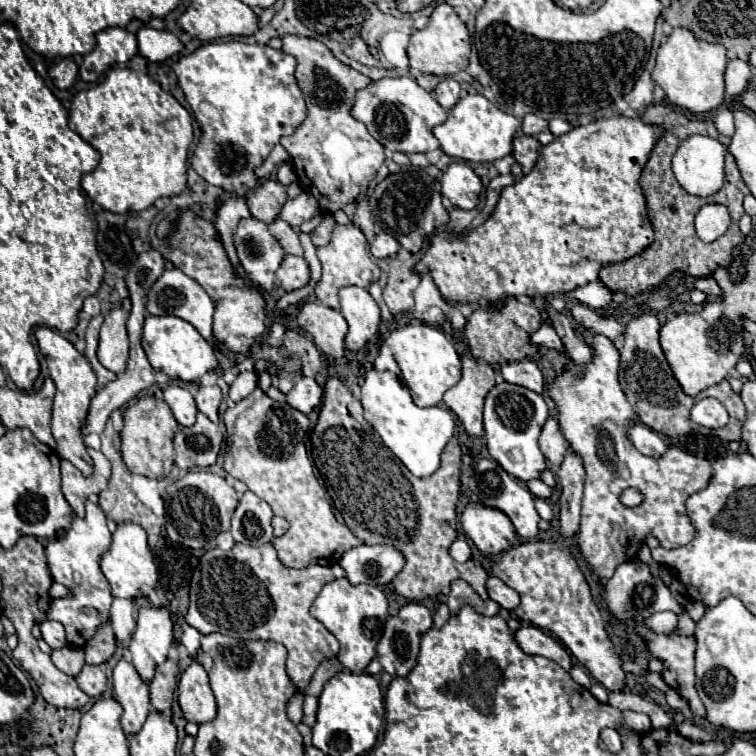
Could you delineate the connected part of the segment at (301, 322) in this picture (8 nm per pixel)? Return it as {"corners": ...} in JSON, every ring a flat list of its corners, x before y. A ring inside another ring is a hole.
{"corners":[[304,301,296,311,298,327,312,337,316,347,330,357,340,359,344,355,344,337,348,323,340,311,334,311,316,301]]}

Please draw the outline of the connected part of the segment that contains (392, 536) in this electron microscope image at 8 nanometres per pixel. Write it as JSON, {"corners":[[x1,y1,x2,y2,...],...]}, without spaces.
{"corners":[[330,377,326,381,326,387,324,387,322,411,320,411,320,417,312,429,310,439,312,439,314,465,318,467,320,475,324,477,324,485,334,501,334,507,340,511,346,525,368,545,388,543,388,545,398,547,404,553,406,565,392,581,394,591,398,595,412,599,412,601,422,601,426,597,436,597,440,593,448,595,450,581,460,577,460,579,468,581,484,601,488,599,488,593,484,587,488,571,480,565,480,561,470,559,466,563,456,563,448,553,450,545,456,539,456,503,459,501,460,468,462,465,462,452,458,447,456,435,444,447,438,471,426,479,414,477,404,467,404,463,382,443,380,435,372,429,372,425,364,419,362,405,350,393,350,389,338,377]]}

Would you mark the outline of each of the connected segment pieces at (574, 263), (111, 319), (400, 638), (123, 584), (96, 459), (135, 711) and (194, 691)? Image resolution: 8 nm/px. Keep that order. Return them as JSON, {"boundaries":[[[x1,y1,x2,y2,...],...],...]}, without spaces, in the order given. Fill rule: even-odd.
{"boundaries":[[[618,115,574,127,570,133,556,137,542,147,534,169,502,191,494,213,484,225,476,227,466,237,450,237,448,233,434,235,428,251,418,263,418,271,432,273,442,297,456,303,496,303,502,297,556,295,596,281,602,265,626,261,654,241,654,229,650,227,638,177,662,133,664,127,660,125,644,123,640,117],[586,259,598,261,600,265,578,265]],[[118,307,104,317,104,323,100,327,98,361,116,375,126,371,126,359,128,359,126,319,128,319,128,311]],[[406,603,404,607,400,607,398,615,392,615,392,617,386,619,382,639,376,645,376,657,366,667,366,673,378,675,378,673,386,671,392,677,406,677,416,663,416,657,418,657,418,651,420,651,420,639,430,627,432,627,430,609,426,609,420,603]],[[118,523,116,525,116,529,112,531,112,543,110,543,108,551,104,551,100,557,100,569,110,583,114,597,134,599,134,597,142,595,140,585,158,583,158,569,154,565,154,557,146,543,146,531,136,523]],[[88,447,88,453,92,457,92,475,84,477,70,461,60,461,60,473,62,473,62,493,74,513,82,515,84,511,84,499,90,495,98,495,102,489,106,489,106,483,110,479,110,461,100,453]],[[122,657,114,667,112,687,116,691,118,703,124,707,124,713,120,719,124,733,126,735,138,733,150,713,148,683,144,683,138,671,134,669,134,665]],[[196,661,180,677,178,703,186,721,200,725,216,717,216,699,210,691,208,675,204,667]]]}

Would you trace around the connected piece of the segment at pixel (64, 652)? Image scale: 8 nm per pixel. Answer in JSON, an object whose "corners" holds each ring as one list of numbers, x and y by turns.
{"corners":[[66,645,62,649,54,649,52,651,52,663,66,675,76,677,80,673,80,669,84,667,84,655,80,647,72,647]]}

